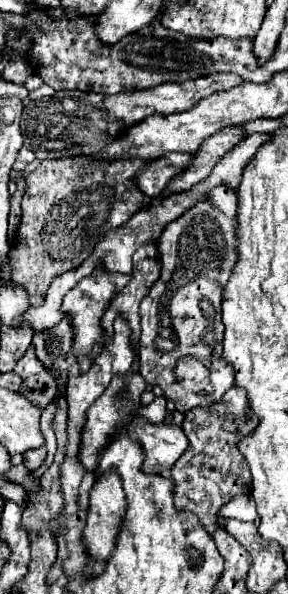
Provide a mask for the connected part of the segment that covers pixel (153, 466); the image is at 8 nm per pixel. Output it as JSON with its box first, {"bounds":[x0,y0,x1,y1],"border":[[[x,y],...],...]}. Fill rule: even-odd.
{"bounds":[130,418,190,474],"border":[[[138,418],[130,426],[130,436],[138,440],[146,452],[146,460],[142,464],[144,472],[166,474],[180,454],[190,448],[190,440],[176,424],[148,424]]]}

